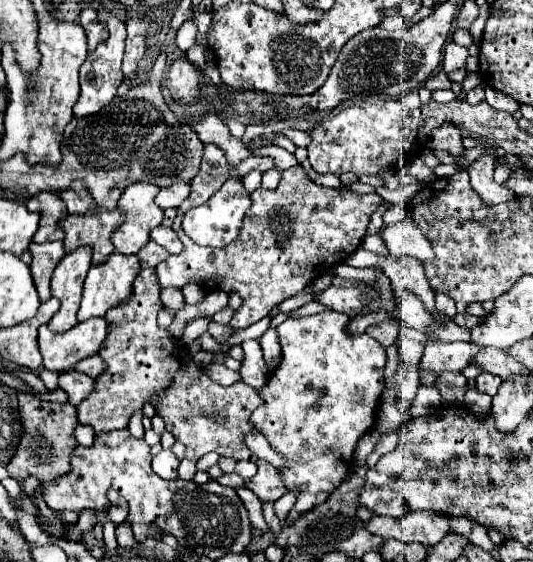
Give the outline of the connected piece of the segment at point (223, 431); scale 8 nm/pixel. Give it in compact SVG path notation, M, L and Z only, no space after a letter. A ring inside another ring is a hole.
M149 241L137 253L137 257L141 263L141 273L133 283L131 299L115 309L109 309L105 315L109 329L107 341L103 341L103 349L99 349L99 355L107 363L107 369L97 377L93 393L77 405L79 423L91 425L95 429L95 435L123 429L127 427L133 411L143 407L143 403L151 403L155 405L157 415L165 421L165 429L185 445L185 457L179 465L181 479L193 479L197 459L215 451L223 457L249 459L257 463L257 475L245 481L245 487L251 489L261 501L277 501L285 493L285 485L281 483L277 469L257 459L243 443L243 435L255 429L251 427L249 417L259 405L263 405L263 399L253 387L245 385L243 381L237 381L229 387L213 383L205 375L203 367L191 357L191 353L173 337L169 337L165 329L159 329L155 315L157 309L163 307L163 303L159 299L155 265L165 261L169 253L155 241ZM203 411L223 411L225 421L211 421L203 417Z

